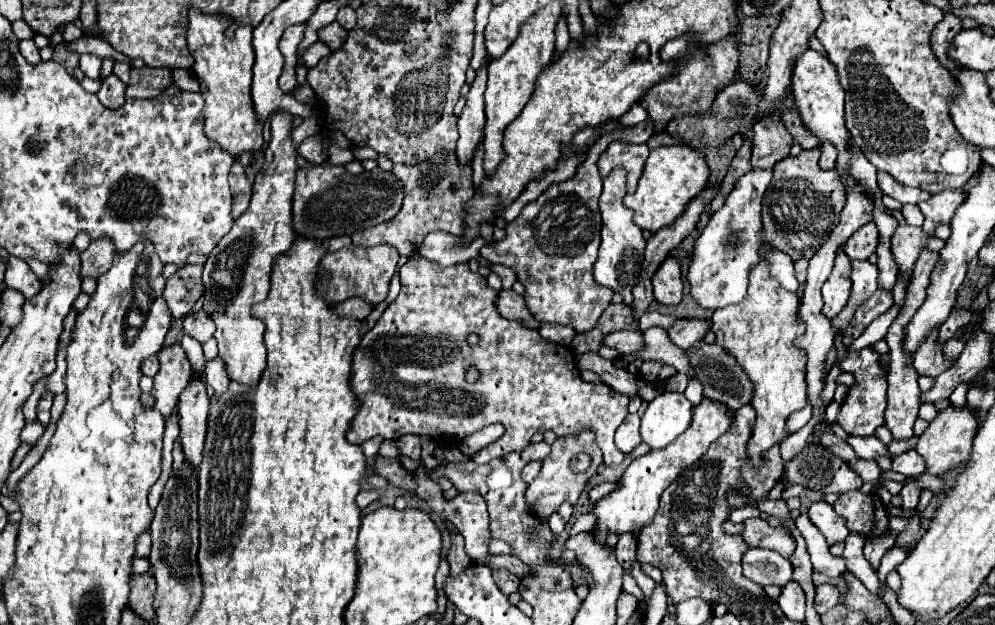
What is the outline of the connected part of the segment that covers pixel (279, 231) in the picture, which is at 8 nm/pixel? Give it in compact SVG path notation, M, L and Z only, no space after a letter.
M277 112L271 118L271 142L269 142L269 148L265 150L263 168L259 170L255 184L253 184L253 196L251 196L249 208L233 222L233 228L213 248L203 268L203 288L205 288L203 310L209 312L209 316L213 316L213 322L217 324L215 340L219 344L219 356L225 362L229 380L241 386L249 386L249 388L257 386L265 370L265 356L267 356L265 344L263 344L265 324L259 318L251 316L251 308L253 304L263 302L269 296L273 262L277 256L285 254L293 246L293 240L295 240L295 232L291 228L291 198L293 198L293 188L295 188L295 174L297 174L297 164L295 164L295 148L291 142L291 114Z

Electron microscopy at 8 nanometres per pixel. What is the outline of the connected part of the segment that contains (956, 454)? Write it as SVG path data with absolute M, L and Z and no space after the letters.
M949 406L947 410L941 410L917 442L917 452L925 458L925 472L943 478L949 470L967 464L975 432L977 432L977 418L969 412L967 406L965 408Z

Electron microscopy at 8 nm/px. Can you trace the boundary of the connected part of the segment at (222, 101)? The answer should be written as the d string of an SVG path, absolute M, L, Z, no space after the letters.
M197 8L189 10L189 30L187 44L195 58L193 72L201 84L201 96L205 98L205 134L211 142L219 144L221 150L231 156L241 156L243 152L257 152L263 144L263 122L257 120L251 100L251 78L255 54L251 48L253 28L241 26L235 30L235 38L227 38L225 30L229 18L225 16L205 16Z

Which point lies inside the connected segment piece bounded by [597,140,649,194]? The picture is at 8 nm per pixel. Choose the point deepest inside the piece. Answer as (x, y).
(630, 156)

